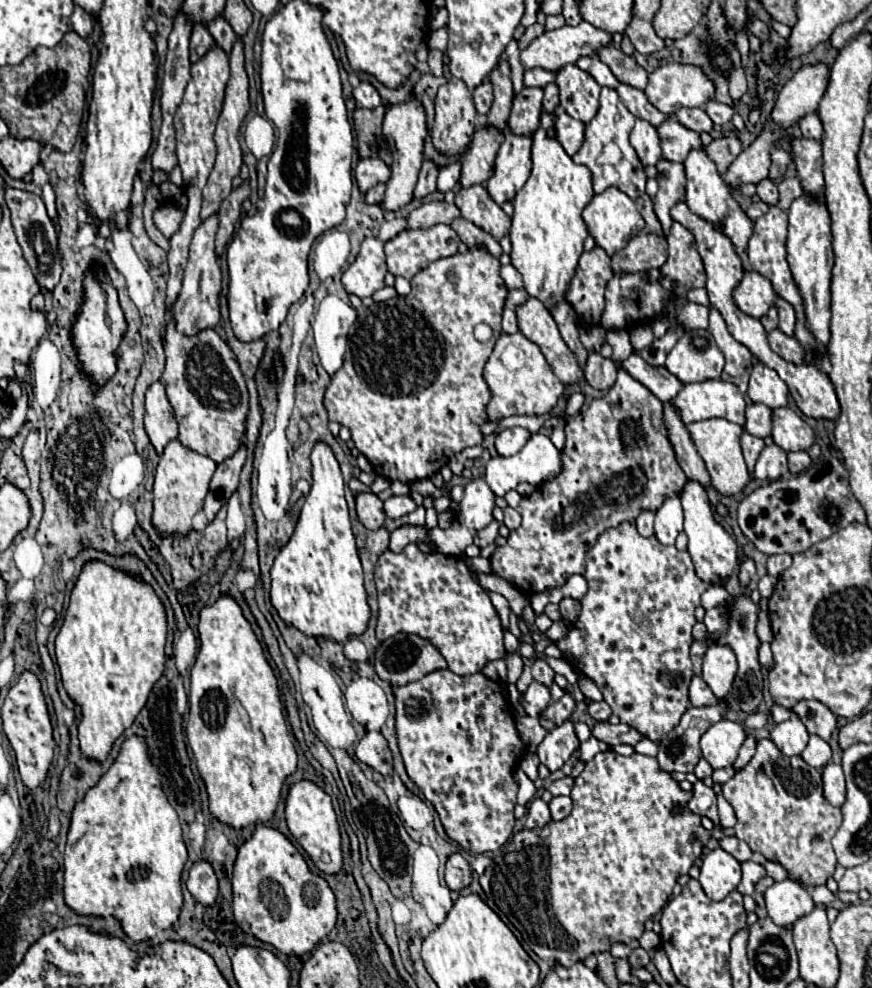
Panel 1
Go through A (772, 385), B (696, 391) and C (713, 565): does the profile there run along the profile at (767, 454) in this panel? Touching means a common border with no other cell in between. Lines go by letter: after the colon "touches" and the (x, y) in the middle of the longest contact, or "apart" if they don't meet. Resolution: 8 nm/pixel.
A: apart
B: apart
C: apart

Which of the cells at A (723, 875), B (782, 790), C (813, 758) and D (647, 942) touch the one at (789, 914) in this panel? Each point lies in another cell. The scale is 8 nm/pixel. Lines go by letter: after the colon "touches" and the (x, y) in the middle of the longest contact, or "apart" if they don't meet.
A: apart
B: touches (798, 882)
C: apart
D: apart

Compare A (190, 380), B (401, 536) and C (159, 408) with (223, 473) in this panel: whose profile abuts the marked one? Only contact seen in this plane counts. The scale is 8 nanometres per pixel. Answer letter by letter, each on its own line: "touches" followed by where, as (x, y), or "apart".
A: touches (230, 456)
B: apart
C: apart

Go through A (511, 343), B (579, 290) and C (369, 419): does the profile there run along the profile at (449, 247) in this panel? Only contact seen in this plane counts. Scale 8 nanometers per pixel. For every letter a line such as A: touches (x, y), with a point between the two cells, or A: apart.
A: apart
B: apart
C: touches (432, 262)

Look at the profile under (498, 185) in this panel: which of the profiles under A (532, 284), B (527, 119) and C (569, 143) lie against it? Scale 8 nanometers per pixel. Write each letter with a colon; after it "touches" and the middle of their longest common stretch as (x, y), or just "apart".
A: touches (531, 167)
B: touches (519, 134)
C: apart

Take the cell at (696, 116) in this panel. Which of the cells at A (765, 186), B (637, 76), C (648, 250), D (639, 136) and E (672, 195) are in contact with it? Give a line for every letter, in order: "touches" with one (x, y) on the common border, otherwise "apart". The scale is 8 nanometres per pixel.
A: apart
B: apart
C: apart
D: apart
E: apart

